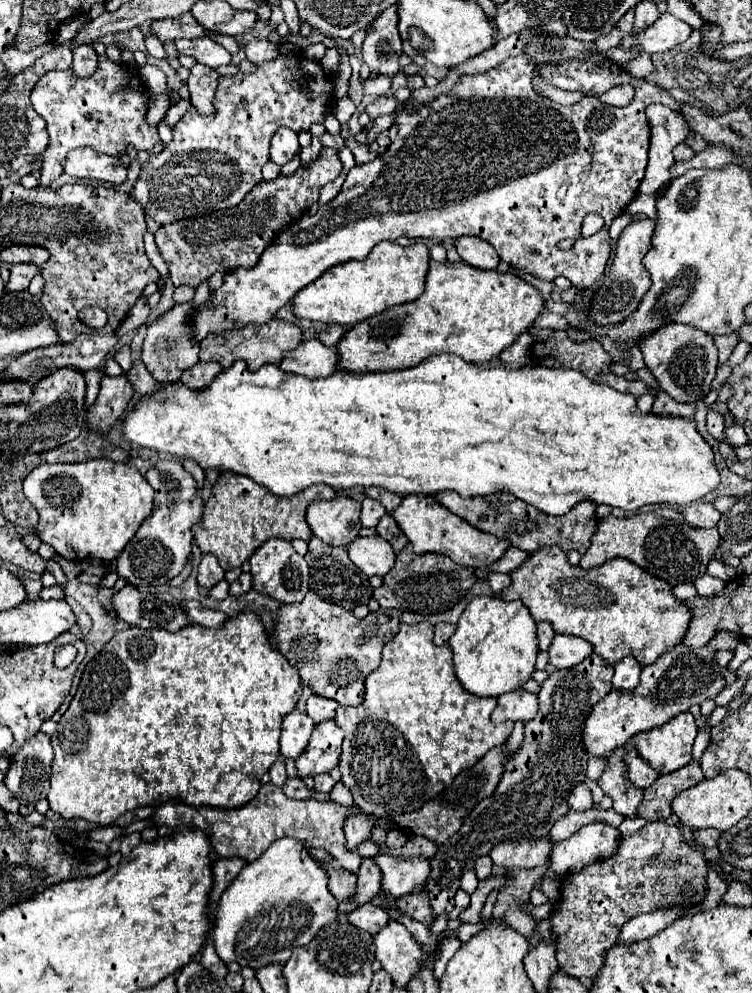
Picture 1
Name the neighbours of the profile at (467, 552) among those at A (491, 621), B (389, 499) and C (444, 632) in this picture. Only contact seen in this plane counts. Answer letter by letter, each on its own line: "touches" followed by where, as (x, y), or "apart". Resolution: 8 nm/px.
A: apart
B: touches (398, 505)
C: apart

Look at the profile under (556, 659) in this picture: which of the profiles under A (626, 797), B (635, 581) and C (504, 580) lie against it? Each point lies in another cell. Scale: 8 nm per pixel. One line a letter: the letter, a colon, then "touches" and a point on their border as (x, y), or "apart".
A: apart
B: touches (578, 637)
C: apart

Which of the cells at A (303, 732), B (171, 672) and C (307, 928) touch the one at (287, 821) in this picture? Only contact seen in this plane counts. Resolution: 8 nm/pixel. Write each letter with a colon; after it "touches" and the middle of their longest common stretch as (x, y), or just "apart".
A: apart
B: touches (209, 805)
C: touches (277, 839)

